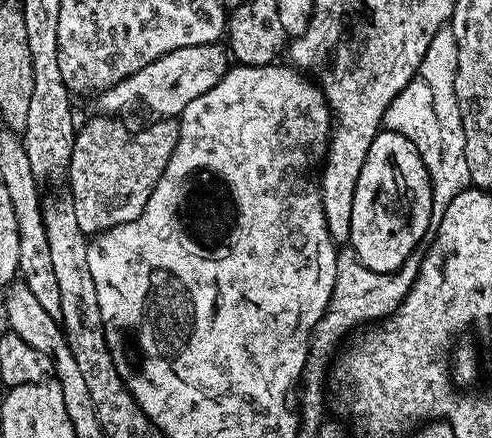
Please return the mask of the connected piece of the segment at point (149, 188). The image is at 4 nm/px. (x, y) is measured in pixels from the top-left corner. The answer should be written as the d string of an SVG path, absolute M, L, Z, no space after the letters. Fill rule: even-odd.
M102 114L95 118L77 130L66 174L79 228L88 237L137 219L146 209L146 201L150 201L150 193L154 193L173 149L171 142L164 143L152 155L151 149L139 143L119 118Z

